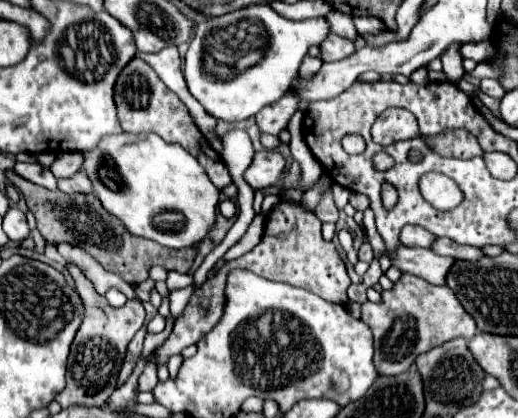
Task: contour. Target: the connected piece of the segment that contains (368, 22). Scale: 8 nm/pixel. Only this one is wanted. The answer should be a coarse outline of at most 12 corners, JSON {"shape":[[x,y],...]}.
{"shape":[[354,17],[358,33],[386,31],[378,17]]}

